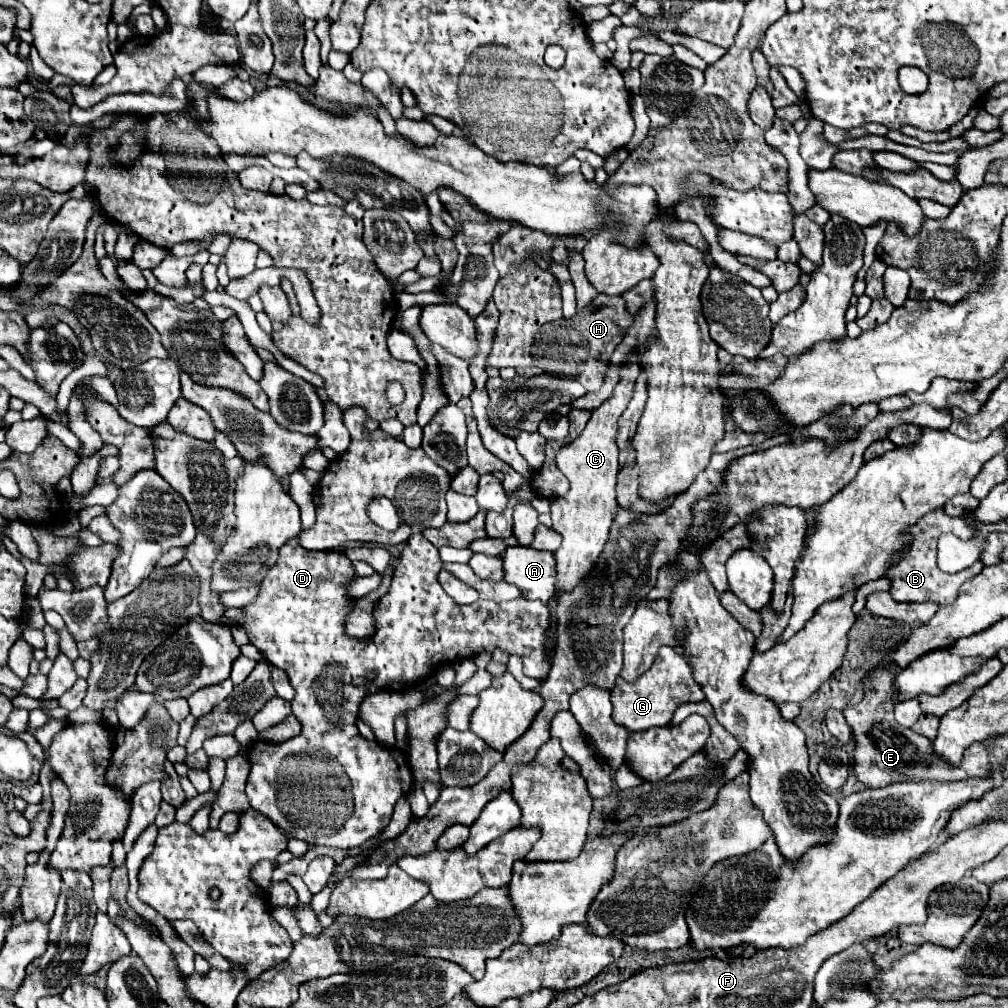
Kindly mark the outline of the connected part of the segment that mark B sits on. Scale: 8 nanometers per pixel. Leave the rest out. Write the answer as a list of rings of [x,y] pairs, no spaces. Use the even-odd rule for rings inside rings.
[[[936,509],[936,511],[930,511],[926,513],[910,531],[914,535],[914,543],[904,551],[904,557],[898,565],[890,567],[890,573],[886,575],[890,581],[892,581],[892,589],[890,589],[890,595],[896,599],[896,601],[926,601],[926,599],[934,599],[938,601],[940,605],[948,605],[950,601],[954,601],[954,597],[958,595],[958,589],[964,581],[968,581],[970,577],[978,575],[982,571],[982,563],[974,563],[972,567],[960,571],[960,573],[954,573],[954,575],[948,575],[944,571],[940,571],[938,563],[936,563],[936,543],[938,543],[938,537],[944,535],[944,533],[954,533],[956,537],[960,539],[970,539],[974,535],[974,531],[964,523],[962,517],[950,517],[946,515],[944,509]]]

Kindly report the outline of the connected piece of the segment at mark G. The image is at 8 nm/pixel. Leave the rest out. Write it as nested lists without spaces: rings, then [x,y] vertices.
[[[662,647],[654,659],[654,665],[638,677],[634,683],[616,679],[616,687],[612,689],[612,705],[614,705],[614,721],[624,725],[628,731],[644,731],[650,727],[664,727],[670,723],[678,705],[688,701],[702,701],[704,693],[700,685],[690,677],[690,665],[678,657],[672,647]]]

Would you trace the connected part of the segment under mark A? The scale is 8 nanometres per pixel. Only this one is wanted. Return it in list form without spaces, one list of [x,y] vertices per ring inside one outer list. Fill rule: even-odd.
[[[508,547],[504,553],[506,581],[522,589],[522,597],[548,603],[556,593],[556,561],[550,551]]]

